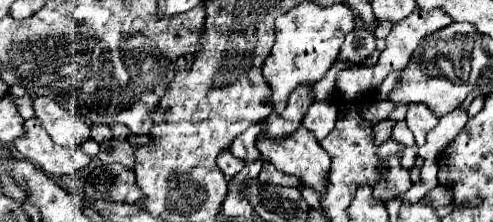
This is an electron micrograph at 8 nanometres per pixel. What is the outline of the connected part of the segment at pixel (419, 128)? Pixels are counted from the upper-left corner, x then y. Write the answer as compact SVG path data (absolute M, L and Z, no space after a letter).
M409 105L407 117L405 117L411 133L415 135L417 145L425 145L425 135L437 125L437 117L425 107L425 105Z

